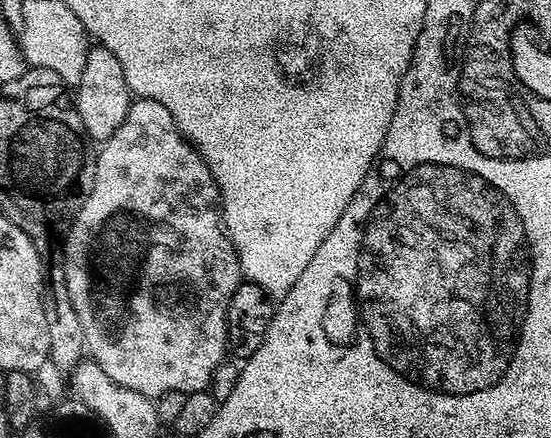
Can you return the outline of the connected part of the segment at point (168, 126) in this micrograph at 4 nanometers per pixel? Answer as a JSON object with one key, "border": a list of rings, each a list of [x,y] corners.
{"border":[[[137,98],[130,101],[129,111],[127,116],[123,120],[123,124],[119,124],[119,128],[112,134],[106,142],[100,143],[99,149],[101,150],[97,154],[97,167],[93,170],[93,187],[88,190],[84,195],[83,201],[75,211],[75,217],[72,219],[71,225],[68,227],[67,233],[63,238],[63,249],[65,251],[65,271],[67,272],[67,288],[65,289],[67,295],[68,305],[71,307],[71,314],[77,317],[77,322],[81,325],[81,334],[85,337],[85,342],[89,345],[92,361],[98,363],[101,366],[103,372],[110,378],[116,380],[122,386],[128,387],[131,390],[141,391],[146,395],[152,395],[152,390],[161,390],[166,386],[169,390],[185,390],[184,392],[201,392],[206,389],[213,381],[213,373],[215,368],[219,368],[221,363],[226,361],[227,358],[227,328],[225,327],[225,321],[227,320],[227,308],[229,307],[229,301],[231,296],[235,292],[235,288],[243,280],[241,272],[241,264],[239,261],[238,251],[233,249],[232,242],[229,241],[229,235],[226,234],[224,225],[219,213],[219,195],[217,193],[217,182],[213,178],[212,172],[209,170],[209,165],[203,160],[203,156],[193,147],[193,143],[177,129],[177,124],[174,122],[173,117],[167,112],[167,108],[163,108],[160,104],[155,104],[150,98]]]}

